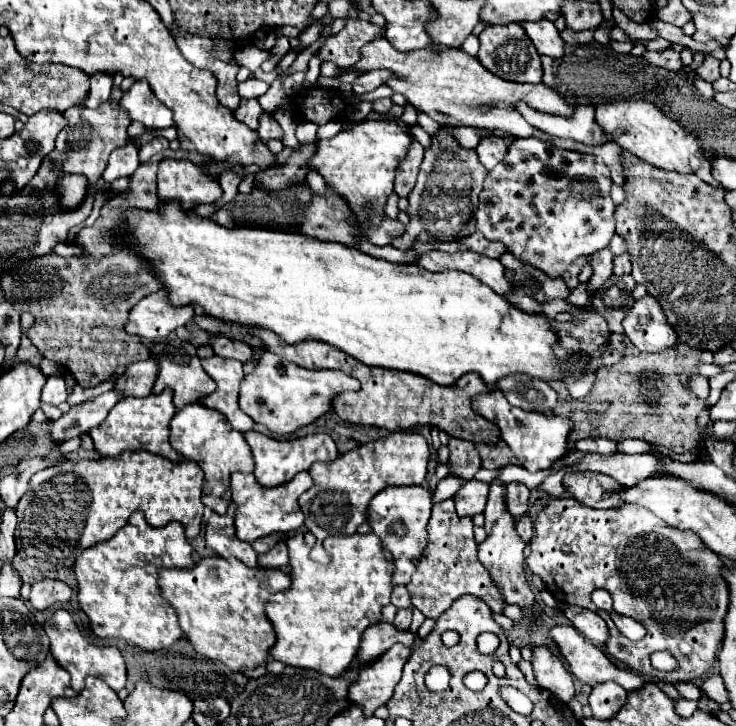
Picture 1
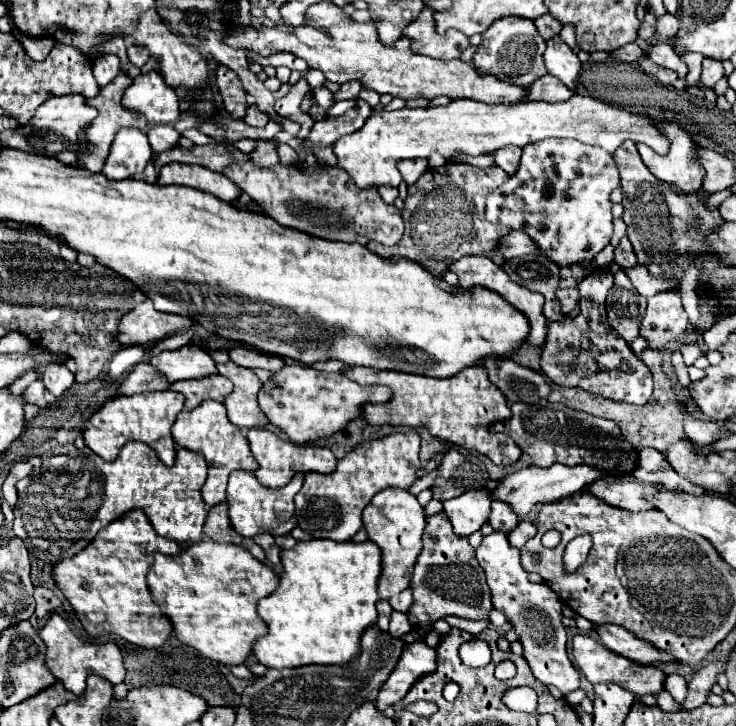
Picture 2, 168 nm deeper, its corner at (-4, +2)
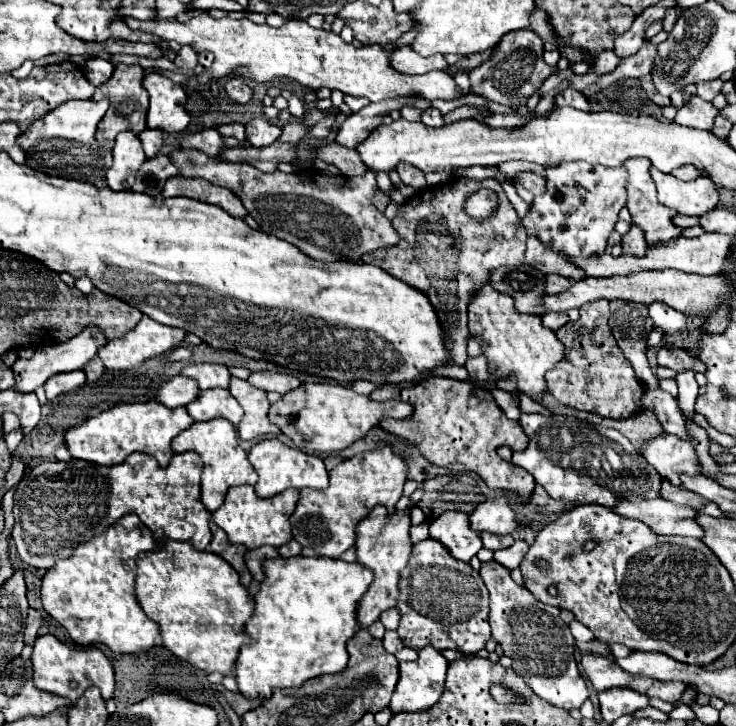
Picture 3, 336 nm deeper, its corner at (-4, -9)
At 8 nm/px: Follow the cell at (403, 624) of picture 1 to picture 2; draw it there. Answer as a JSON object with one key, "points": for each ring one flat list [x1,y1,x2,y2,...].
{"points":[[392,612,392,620,390,620,390,628,388,632,394,636,394,638,402,638,406,632,412,630,412,624,408,620,408,614,404,612]]}

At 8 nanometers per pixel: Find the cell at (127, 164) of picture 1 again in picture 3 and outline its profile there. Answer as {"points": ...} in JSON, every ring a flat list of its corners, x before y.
{"points":[[122,131,114,145,114,165,106,173,106,183,112,191,126,191,134,185,140,165,146,161,142,143,136,133]]}

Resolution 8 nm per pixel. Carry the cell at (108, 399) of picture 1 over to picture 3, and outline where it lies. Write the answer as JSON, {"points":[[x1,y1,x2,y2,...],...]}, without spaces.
{"points":[[178,375,178,377,166,381,164,385,160,385,156,401,160,401,166,407,174,409,174,407,188,405,188,403,192,403,198,397,200,397,198,383,194,383,194,379,190,379,190,377]]}

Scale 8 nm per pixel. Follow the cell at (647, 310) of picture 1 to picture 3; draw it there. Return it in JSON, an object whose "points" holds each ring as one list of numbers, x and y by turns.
{"points":[[652,303,648,306,648,313,656,327,662,327,664,333,676,333,686,327,686,315,668,307,666,303]]}

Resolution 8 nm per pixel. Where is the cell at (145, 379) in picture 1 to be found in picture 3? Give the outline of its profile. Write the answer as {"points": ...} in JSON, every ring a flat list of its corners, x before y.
{"points":[[214,363,188,365,188,367,182,371,182,375,196,379,198,385,202,387,202,391,214,389,214,387,228,389,228,383,230,383,230,377,232,377,226,365,214,365]]}

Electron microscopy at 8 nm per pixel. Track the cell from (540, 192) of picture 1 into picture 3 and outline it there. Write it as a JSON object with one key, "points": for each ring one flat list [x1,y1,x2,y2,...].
{"points":[[574,161,574,163,562,163,558,167,548,167,546,173,548,173,546,195,534,199,528,215,524,217,526,231,532,231,550,249,566,251,566,255,570,257,602,255,606,251,608,235,612,233,618,221,618,213,626,205,626,181,628,181,626,167,604,167,604,165]]}

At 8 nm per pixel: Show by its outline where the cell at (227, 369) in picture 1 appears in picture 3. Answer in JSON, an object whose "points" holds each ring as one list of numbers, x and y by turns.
{"points":[[232,377,230,393,244,409,244,419,238,425,238,433,242,439,256,439,262,435,278,435,280,429,270,423,268,409,270,401,266,399,266,391,252,387,248,381]]}

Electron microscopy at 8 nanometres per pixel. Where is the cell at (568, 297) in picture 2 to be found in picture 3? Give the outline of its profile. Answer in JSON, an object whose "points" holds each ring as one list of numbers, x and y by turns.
{"points":[[562,313,562,315,544,315,544,317,542,317,542,323,544,323,548,329,556,331,556,329,560,329,562,325,568,323,568,315,566,315,566,313]]}

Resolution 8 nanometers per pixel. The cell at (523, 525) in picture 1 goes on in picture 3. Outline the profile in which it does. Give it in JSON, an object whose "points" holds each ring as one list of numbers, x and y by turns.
{"points":[[516,541,512,547,508,549,500,549,500,551,494,551,494,561,498,561,502,567,506,569,518,569,526,551,528,551,528,543,526,541]]}

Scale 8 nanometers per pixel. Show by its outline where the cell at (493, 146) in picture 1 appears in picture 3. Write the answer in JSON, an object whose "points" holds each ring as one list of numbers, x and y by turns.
{"points":[[522,173,516,179,518,179,516,191,528,205,534,201,534,197,546,193,546,179,536,173]]}

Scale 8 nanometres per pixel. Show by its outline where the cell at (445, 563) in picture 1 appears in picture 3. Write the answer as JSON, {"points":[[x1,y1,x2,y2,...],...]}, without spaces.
{"points":[[426,539,412,547,408,567,404,571,404,581,400,579,400,597,396,601,396,609,400,613,400,627,398,635,406,647,422,649,426,645,434,645,436,649,456,649,462,653,476,653,484,647,490,639,490,625,488,625,488,589,480,579,478,571,472,571,468,563,456,561,448,555,446,547,440,547,438,541]]}

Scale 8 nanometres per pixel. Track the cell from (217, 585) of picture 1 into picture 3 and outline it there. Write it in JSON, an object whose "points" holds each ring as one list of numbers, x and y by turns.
{"points":[[160,541,158,551,140,553,136,559,138,575,136,575,136,599,144,613,160,625,160,635,164,647,176,655,182,657,182,661,188,661,190,665,210,673,218,671,222,675,234,673,234,661,238,657,238,651,244,643,250,643,250,637,242,633,242,625,250,619,250,613,254,609,252,597,248,591,240,585,238,573,218,555,208,551,196,551,192,543,182,541]]}

